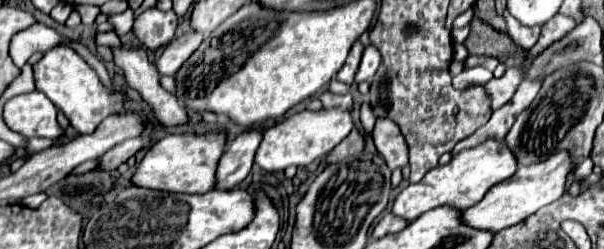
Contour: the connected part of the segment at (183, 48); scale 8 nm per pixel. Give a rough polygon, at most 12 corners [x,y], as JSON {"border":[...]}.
{"border":[[184,33],[154,61],[160,75],[174,75],[198,49],[202,33]]}

